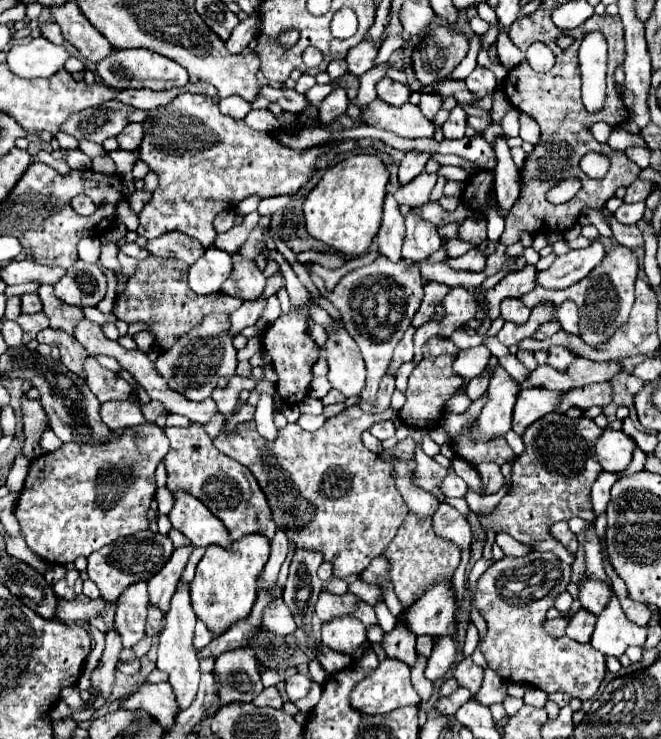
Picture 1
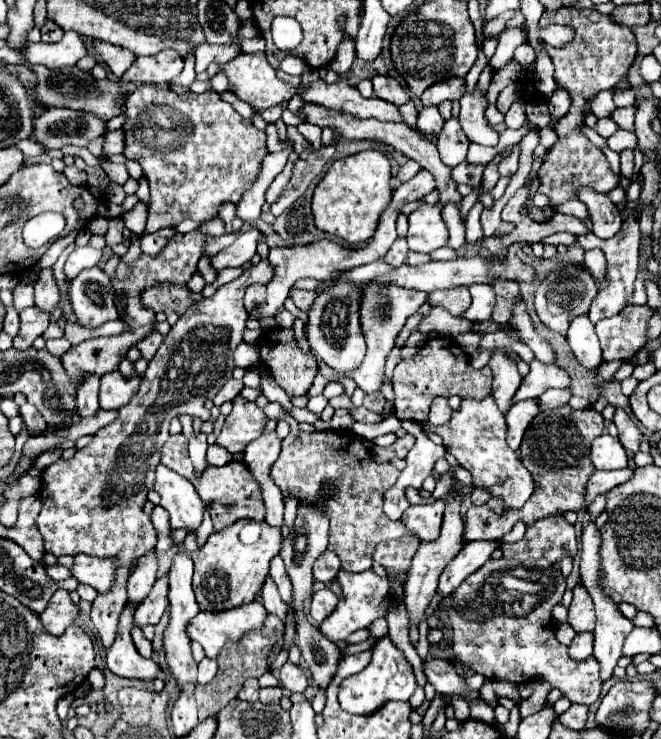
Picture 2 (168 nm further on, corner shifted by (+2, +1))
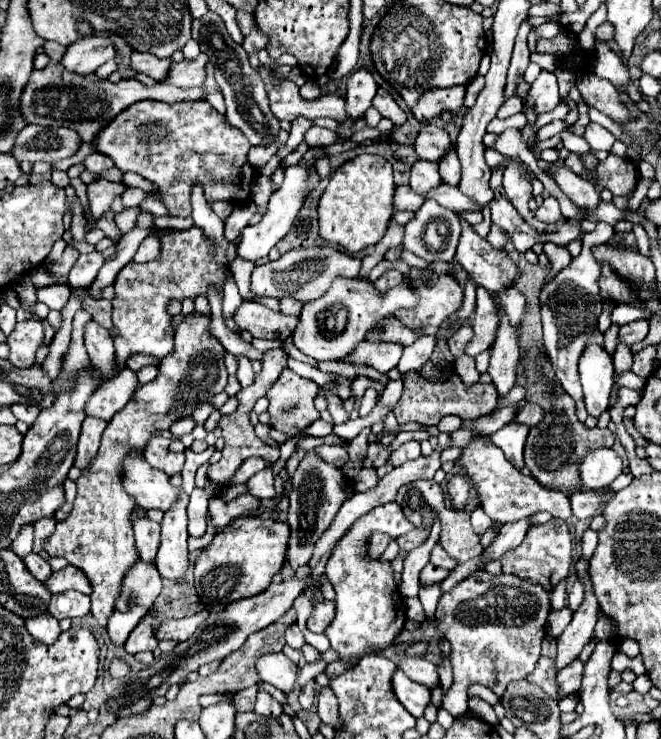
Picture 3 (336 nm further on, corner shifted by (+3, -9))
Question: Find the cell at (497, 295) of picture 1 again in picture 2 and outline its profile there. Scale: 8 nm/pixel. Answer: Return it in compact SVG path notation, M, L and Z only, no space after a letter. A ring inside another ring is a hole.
M472 284L470 286L470 296L472 296L472 304L466 310L466 314L462 314L462 318L470 320L470 322L488 320L492 316L492 308L494 308L492 288L488 284Z

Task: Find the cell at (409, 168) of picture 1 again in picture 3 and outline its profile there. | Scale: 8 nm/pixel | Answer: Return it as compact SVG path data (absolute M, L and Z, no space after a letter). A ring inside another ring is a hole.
M397 186L395 188L395 210L413 210L417 212L417 208L423 204L423 198L417 196L409 186Z

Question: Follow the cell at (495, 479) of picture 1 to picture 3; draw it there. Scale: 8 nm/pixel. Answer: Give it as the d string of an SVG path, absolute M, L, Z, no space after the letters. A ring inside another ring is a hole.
M473 508L471 524L473 524L473 530L477 534L483 534L491 526L491 520L489 520L489 516L485 516L485 512L481 512L481 508Z

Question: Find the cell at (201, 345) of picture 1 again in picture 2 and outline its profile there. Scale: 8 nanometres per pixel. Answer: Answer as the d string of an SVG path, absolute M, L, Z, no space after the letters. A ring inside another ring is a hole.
M260 260L252 264L252 268L246 268L240 278L220 286L214 296L204 298L190 306L186 314L180 316L180 320L172 326L172 330L164 336L156 356L150 360L146 374L142 376L142 382L130 398L126 406L118 408L118 418L108 424L106 428L100 428L92 442L78 450L70 460L58 460L52 466L48 466L42 474L42 512L38 514L38 530L44 538L44 546L54 556L84 553L98 558L116 558L116 578L114 586L106 594L98 594L92 602L92 622L102 638L104 646L110 646L116 638L116 626L118 626L118 614L122 612L122 606L126 606L126 578L130 576L132 562L144 556L150 548L156 546L156 530L150 522L150 516L142 512L142 504L146 502L146 494L152 488L154 482L154 468L160 464L160 448L168 440L168 426L170 420L180 414L200 412L200 420L206 422L210 418L210 410L204 408L206 400L212 400L216 392L232 378L234 362L232 352L234 346L242 342L244 324L248 320L248 312L244 310L242 298L244 290L250 284L268 284L274 276L274 268L268 260Z

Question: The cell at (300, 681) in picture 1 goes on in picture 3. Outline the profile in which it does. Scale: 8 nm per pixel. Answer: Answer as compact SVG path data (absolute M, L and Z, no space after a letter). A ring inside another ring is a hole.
M265 654L257 660L257 672L259 678L273 684L275 688L279 688L281 692L289 694L295 688L295 680L299 674L299 668L283 654Z

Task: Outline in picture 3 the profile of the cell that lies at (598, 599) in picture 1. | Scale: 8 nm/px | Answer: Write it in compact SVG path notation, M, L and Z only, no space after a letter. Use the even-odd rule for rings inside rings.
M587 586L583 604L573 612L573 620L569 622L565 632L557 638L557 660L555 660L557 670L573 662L581 654L581 650L593 640L595 612L597 612L597 598L593 596L591 586Z

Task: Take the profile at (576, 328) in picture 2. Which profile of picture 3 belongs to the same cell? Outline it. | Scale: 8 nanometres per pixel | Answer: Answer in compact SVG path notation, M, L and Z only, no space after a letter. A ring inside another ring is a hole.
M587 344L579 358L579 378L587 412L591 416L599 416L609 406L613 386L613 362L603 346Z

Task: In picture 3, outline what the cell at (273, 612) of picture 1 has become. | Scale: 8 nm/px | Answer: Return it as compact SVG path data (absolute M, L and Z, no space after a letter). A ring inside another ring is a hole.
M203 608L201 612L189 616L189 618L183 618L183 620L167 620L163 622L155 634L157 634L157 640L175 640L175 642L185 642L189 640L189 636L199 628L199 622L203 622L205 618L209 616L209 610Z

